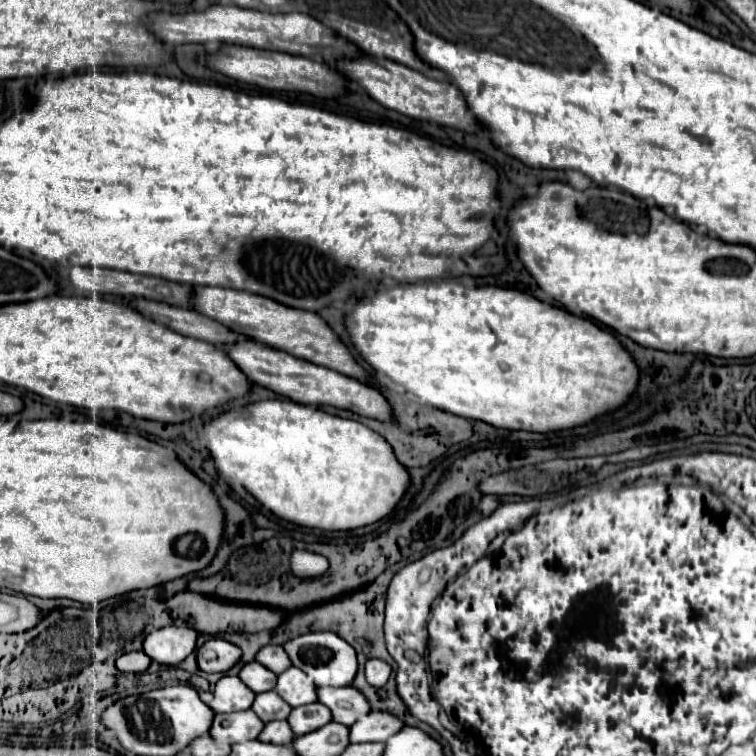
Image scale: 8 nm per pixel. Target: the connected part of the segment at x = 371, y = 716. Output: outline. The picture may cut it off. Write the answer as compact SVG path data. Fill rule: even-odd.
M369 712L349 728L349 742L385 742L403 722L389 712Z

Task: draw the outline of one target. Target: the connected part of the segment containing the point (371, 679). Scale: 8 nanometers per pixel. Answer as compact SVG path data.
M367 660L365 678L367 678L367 682L371 686L381 688L387 682L389 674L391 674L391 666L387 662L383 662L383 660Z

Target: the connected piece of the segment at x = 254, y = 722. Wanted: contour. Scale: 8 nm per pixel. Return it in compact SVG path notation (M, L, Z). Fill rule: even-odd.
M243 710L231 714L215 714L209 736L219 744L229 744L231 748L235 742L255 740L259 730L263 730L263 722L253 714L253 710Z

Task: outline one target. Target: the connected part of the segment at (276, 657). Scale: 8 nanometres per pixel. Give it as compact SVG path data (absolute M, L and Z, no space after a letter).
M267 644L263 646L257 654L255 654L255 660L259 664L263 664L265 668L273 670L275 674L281 674L283 670L287 670L291 666L291 660L287 658L283 646L273 646L273 644Z

